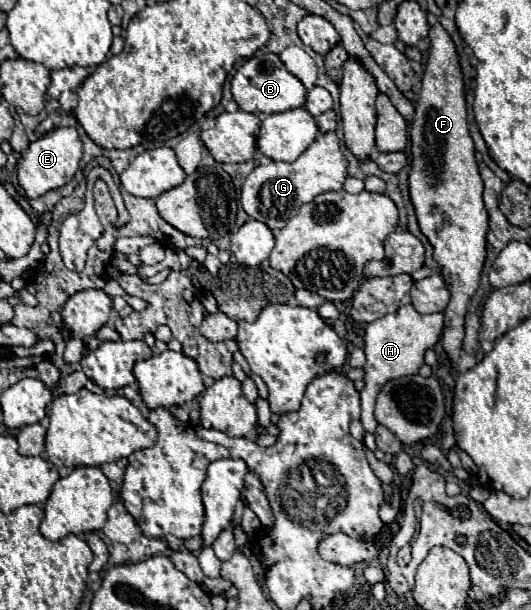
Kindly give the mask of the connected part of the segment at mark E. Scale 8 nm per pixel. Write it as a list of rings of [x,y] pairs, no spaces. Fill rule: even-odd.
[[[59,127],[51,133],[47,133],[45,137],[31,141],[27,151],[21,155],[19,167],[17,167],[19,191],[23,193],[23,197],[39,199],[53,189],[65,187],[79,169],[81,153],[83,153],[83,145],[81,145],[81,139],[79,139],[75,127]]]

